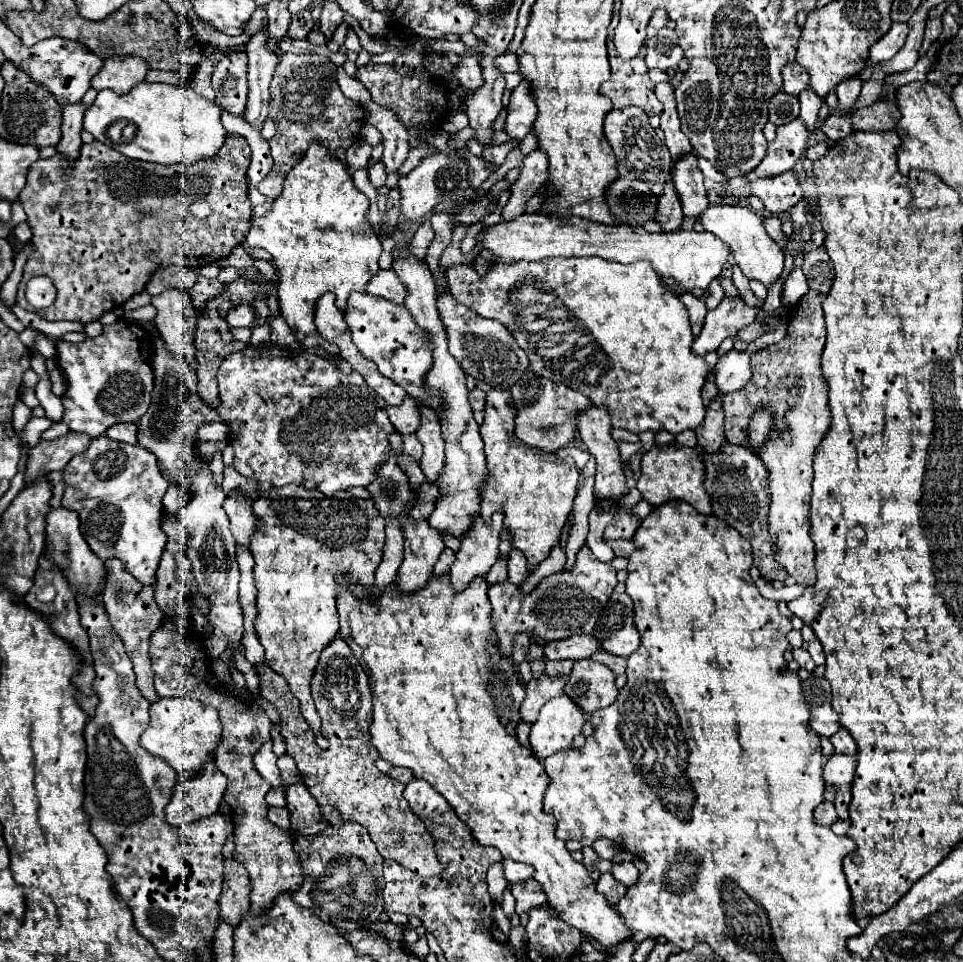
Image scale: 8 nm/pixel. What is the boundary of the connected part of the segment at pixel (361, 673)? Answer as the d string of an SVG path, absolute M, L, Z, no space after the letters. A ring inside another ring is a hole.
M338 635L334 637L320 655L318 667L312 675L312 697L322 717L322 735L330 747L320 749L314 741L314 731L300 715L298 701L290 693L288 683L266 663L254 665L260 677L260 695L270 701L280 713L280 735L286 741L286 753L296 761L302 775L302 783L308 787L312 797L318 801L324 817L332 825L344 821L356 821L368 829L384 859L400 861L422 877L440 875L440 863L434 851L434 841L424 829L424 823L412 813L408 801L402 797L404 783L388 777L376 769L376 747L370 743L368 725L372 721L372 693L368 675L354 657L350 645Z

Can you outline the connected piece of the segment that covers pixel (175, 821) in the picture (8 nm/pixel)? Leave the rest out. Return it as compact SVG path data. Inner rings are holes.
M206 761L200 769L200 775L182 781L174 793L170 805L164 809L170 825L190 825L200 817L214 815L222 803L228 779L220 773L214 761Z

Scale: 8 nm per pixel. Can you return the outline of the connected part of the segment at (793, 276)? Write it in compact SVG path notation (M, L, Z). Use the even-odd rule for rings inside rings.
M794 267L784 283L784 289L782 289L782 303L784 305L796 305L796 301L800 297L804 297L808 293L808 283L806 283L806 277L802 273L800 267Z

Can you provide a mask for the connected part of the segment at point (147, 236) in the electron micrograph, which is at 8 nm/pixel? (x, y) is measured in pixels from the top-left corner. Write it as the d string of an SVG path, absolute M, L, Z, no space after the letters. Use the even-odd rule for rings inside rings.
M228 135L224 145L220 147L220 151L214 155L214 157L208 157L204 161L196 161L192 165L158 165L158 163L148 163L148 161L138 161L138 159L130 159L130 157L124 157L122 153L116 153L114 149L106 147L104 143L90 143L90 145L82 145L80 147L80 155L78 159L74 159L72 163L64 157L64 153L56 153L54 157L48 157L48 159L38 159L30 165L28 169L28 181L26 181L26 187L22 189L20 193L20 203L28 215L28 225L32 229L32 243L34 243L34 253L30 253L28 261L26 261L26 267L24 267L24 275L22 275L22 281L20 281L20 287L18 287L18 295L16 295L16 305L20 305L22 309L28 309L28 311L34 311L38 313L42 319L48 319L48 321L80 321L80 323L90 323L90 321L98 321L106 311L112 311L112 309L118 309L128 297L132 297L134 293L140 293L144 291L144 285L148 281L148 277L160 269L160 267L170 267L170 265L188 265L188 259L190 257L196 257L196 259L206 259L206 261L216 261L216 259L222 259L226 257L234 247L242 245L244 243L244 237L248 235L248 229L250 229L250 217L252 217L252 203L248 199L248 177L246 177L246 171L248 171L248 165L250 165L250 147L248 147L248 141L240 135ZM196 201L208 201L210 207L212 207L212 213L210 217L206 219L196 219L192 213L190 213L190 205L196 203ZM38 275L46 275L48 279L52 279L54 287L56 287L56 301L46 307L46 309L34 309L24 293L26 293L26 283L30 281L30 277L38 277Z

